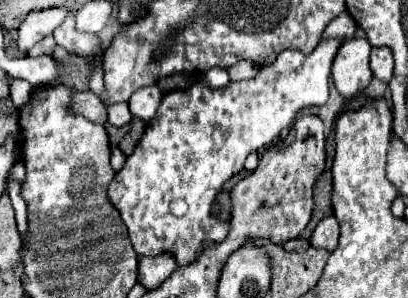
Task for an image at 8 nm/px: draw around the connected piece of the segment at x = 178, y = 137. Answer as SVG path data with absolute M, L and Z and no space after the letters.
M325 40L325 42L319 42L319 46L317 46L309 56L303 56L301 52L295 52L295 50L293 50L293 52L291 52L291 50L285 50L285 52L281 52L281 54L277 56L277 60L275 60L273 64L263 66L263 68L257 72L257 76L251 78L251 80L245 80L245 82L229 82L225 88L217 88L217 90L205 88L204 84L197 81L185 90L185 92L171 92L171 94L165 94L165 96L163 96L163 102L161 102L161 106L159 106L155 118L149 120L143 138L141 138L139 144L135 146L133 154L127 156L125 166L115 174L113 182L109 184L109 192L107 192L109 200L113 202L113 206L121 212L121 218L123 218L127 230L129 230L133 248L135 248L135 252L137 252L139 256L155 256L155 254L161 254L161 252L173 252L173 256L177 258L177 264L183 266L183 264L193 262L193 260L199 256L199 252L201 252L201 248L203 248L205 242L221 242L221 240L227 236L227 230L229 230L227 224L225 224L225 222L219 222L217 218L211 216L211 204L213 204L213 200L215 200L215 194L221 190L221 186L223 186L233 174L237 174L237 172L243 170L243 162L245 162L247 154L249 154L249 152L255 152L255 150L259 150L259 148L263 148L263 146L267 146L267 144L271 144L285 128L289 128L289 126L293 124L293 118L295 118L295 114L297 114L301 108L305 108L305 106L321 106L321 104L327 100L327 96L329 96L327 80L329 80L331 64L333 64L333 58L335 58L339 46L341 46L339 40Z

